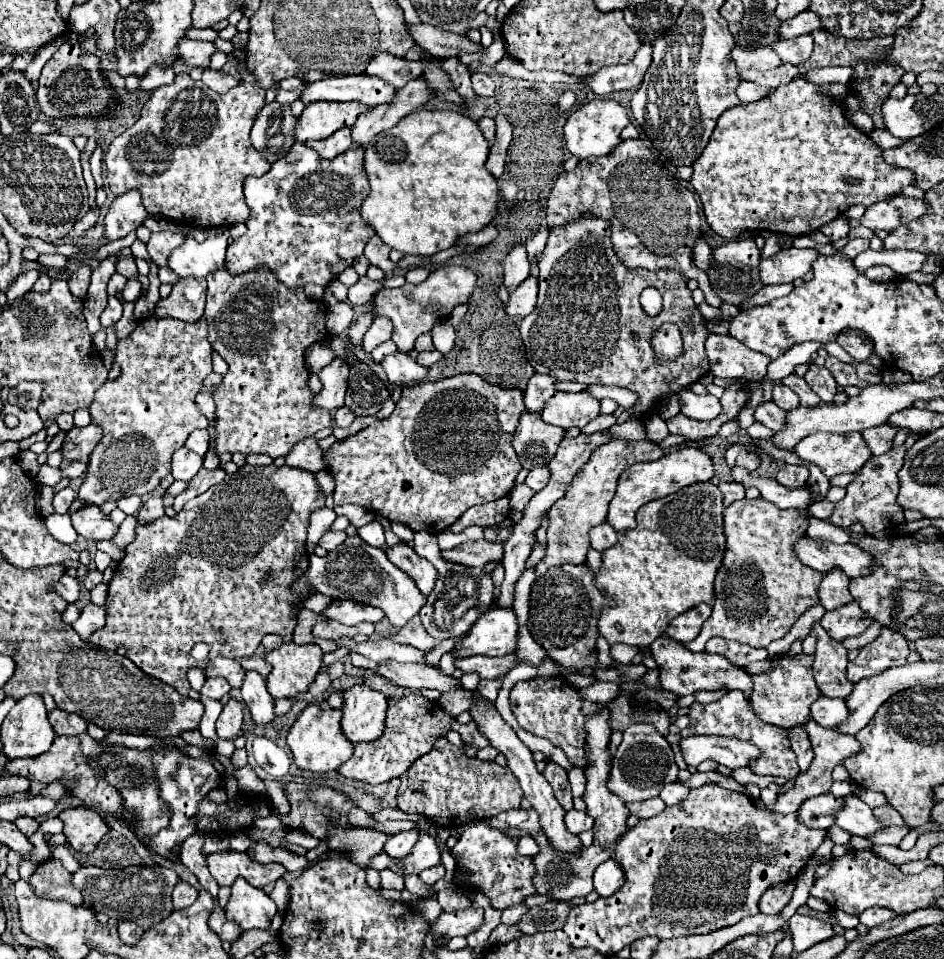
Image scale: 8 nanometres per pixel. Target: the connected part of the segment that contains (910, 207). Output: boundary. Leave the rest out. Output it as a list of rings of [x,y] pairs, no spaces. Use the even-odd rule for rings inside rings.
[[[895,195],[889,201],[879,201],[867,207],[865,215],[861,217],[861,225],[869,229],[885,229],[893,231],[899,225],[907,225],[909,221],[921,217],[925,213],[927,205],[921,199]]]

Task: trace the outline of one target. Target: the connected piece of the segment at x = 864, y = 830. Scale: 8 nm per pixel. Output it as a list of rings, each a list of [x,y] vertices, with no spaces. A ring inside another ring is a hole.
[[[847,795],[845,807],[837,811],[837,825],[859,837],[871,837],[873,833],[885,829],[885,825],[875,819],[871,807],[853,795]]]

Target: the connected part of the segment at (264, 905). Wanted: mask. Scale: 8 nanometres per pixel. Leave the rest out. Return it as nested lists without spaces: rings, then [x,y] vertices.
[[[237,879],[231,887],[231,899],[225,907],[225,917],[237,921],[245,931],[249,929],[269,929],[275,915],[273,899],[245,879]]]

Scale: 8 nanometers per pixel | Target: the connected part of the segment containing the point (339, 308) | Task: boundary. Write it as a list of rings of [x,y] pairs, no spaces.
[[[339,301],[339,303],[331,305],[327,311],[327,331],[331,335],[339,335],[353,323],[353,319],[355,319],[353,307],[345,301]]]

